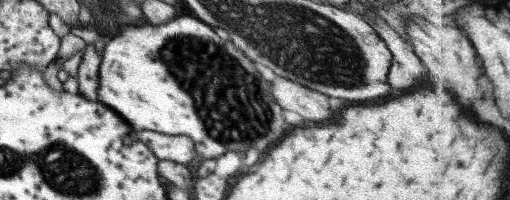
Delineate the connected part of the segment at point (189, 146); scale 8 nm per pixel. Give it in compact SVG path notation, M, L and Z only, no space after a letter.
M151 130L135 131L137 140L144 142L157 160L168 160L192 168L194 145L186 135L165 135Z

